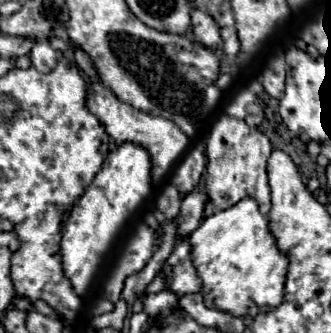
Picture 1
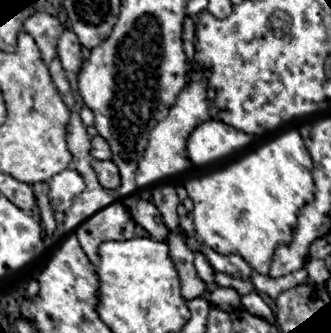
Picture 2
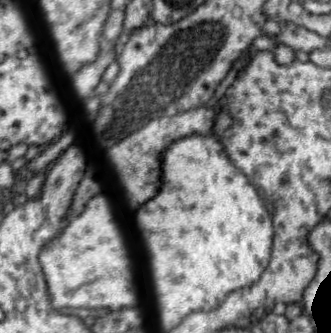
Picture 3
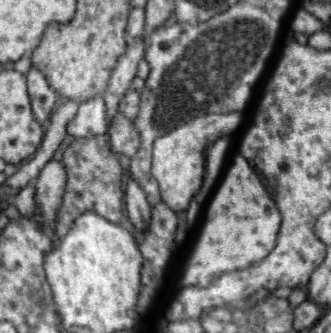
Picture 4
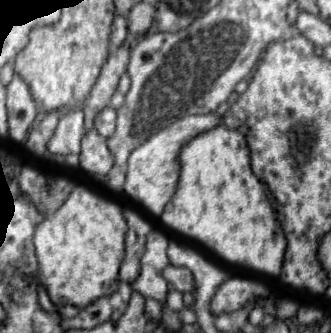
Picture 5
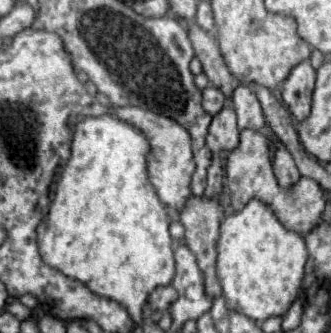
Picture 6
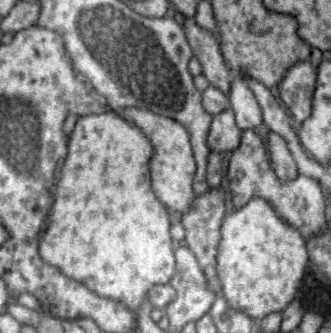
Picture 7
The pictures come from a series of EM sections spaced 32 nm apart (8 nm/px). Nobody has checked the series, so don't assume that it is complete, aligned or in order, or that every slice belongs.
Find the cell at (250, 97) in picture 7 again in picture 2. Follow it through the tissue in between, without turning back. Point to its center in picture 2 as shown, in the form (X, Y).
(67, 185)

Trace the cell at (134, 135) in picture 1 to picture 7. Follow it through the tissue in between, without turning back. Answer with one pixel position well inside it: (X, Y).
(171, 169)

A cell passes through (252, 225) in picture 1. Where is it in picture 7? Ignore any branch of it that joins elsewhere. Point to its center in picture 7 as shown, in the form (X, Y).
(261, 261)

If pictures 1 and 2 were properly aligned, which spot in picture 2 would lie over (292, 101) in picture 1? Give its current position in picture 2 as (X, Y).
(19, 221)

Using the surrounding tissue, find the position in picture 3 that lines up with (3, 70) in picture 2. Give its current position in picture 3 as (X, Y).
(55, 0)

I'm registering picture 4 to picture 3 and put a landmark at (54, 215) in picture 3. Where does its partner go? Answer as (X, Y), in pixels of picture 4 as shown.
(49, 228)

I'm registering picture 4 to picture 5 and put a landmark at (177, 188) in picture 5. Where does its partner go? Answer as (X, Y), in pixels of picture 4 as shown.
(201, 180)

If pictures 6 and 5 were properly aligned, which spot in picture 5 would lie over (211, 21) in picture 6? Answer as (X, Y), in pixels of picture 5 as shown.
(112, 34)

